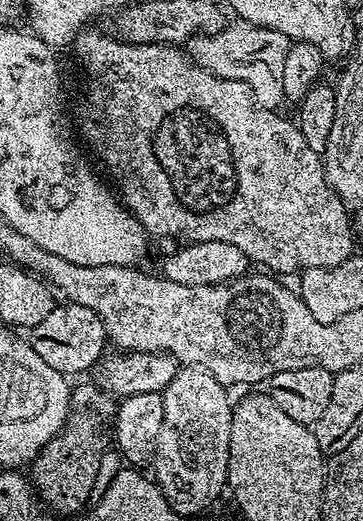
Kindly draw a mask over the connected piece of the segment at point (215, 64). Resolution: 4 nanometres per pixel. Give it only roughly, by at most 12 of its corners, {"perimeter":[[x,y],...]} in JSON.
{"perimeter":[[231,22],[195,36],[189,55],[245,82],[260,108],[284,103],[292,39]]}

